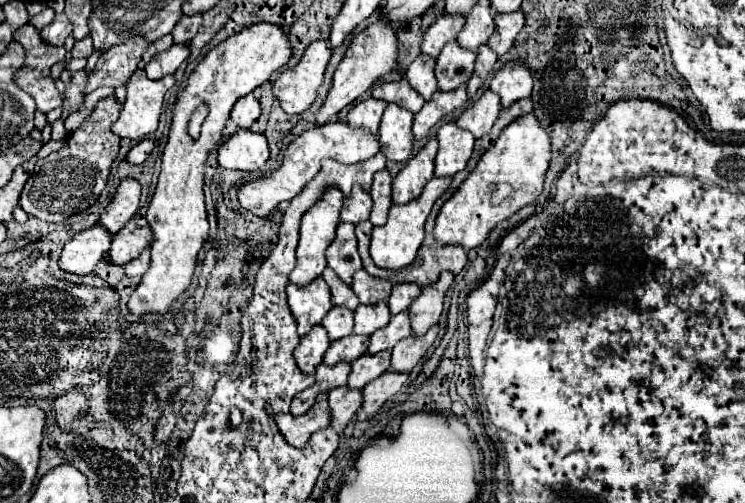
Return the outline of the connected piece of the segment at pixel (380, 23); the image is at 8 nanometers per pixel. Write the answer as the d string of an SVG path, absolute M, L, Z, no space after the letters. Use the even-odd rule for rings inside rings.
M376 20L374 24L370 24L366 30L362 30L360 34L356 34L342 58L342 62L338 64L336 72L334 72L334 82L332 88L316 116L316 124L324 124L328 122L328 118L332 118L334 114L338 114L344 106L352 104L356 98L360 98L366 90L370 90L382 76L390 74L394 64L398 60L398 36L396 36L396 28L394 24L390 24L388 20Z

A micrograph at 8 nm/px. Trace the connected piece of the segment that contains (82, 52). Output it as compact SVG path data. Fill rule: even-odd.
M90 36L76 40L72 48L72 58L88 58L90 56Z

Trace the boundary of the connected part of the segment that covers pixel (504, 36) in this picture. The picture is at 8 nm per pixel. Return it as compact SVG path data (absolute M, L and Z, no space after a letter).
M520 10L512 12L512 14L496 14L494 24L496 24L496 30L488 40L488 46L498 56L504 56L510 50L510 46L514 44L516 34L524 28L524 14Z

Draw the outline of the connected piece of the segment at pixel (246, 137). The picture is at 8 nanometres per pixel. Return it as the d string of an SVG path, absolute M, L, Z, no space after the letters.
M238 130L218 148L218 164L228 170L254 172L260 170L270 158L270 148L264 134Z

